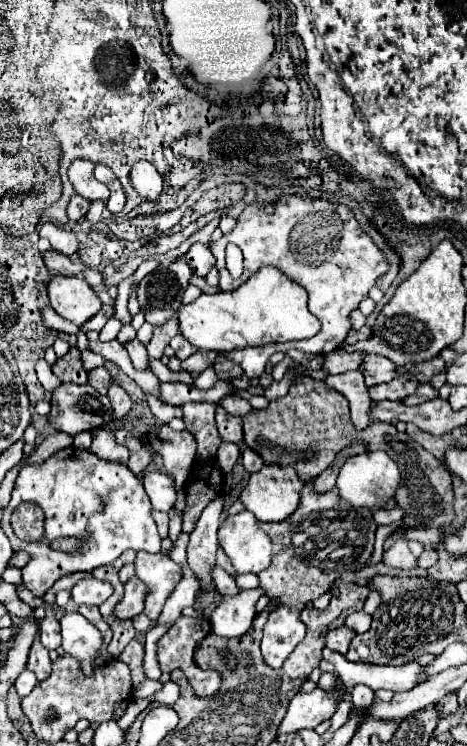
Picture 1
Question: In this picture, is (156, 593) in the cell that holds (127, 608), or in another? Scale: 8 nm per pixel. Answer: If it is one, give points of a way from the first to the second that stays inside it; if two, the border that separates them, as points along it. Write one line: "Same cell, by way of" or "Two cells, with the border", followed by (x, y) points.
Two cells, with the border (135, 576), (138, 577), (138, 579), (140, 579), (141, 584), (144, 584), (146, 588), (143, 612)

